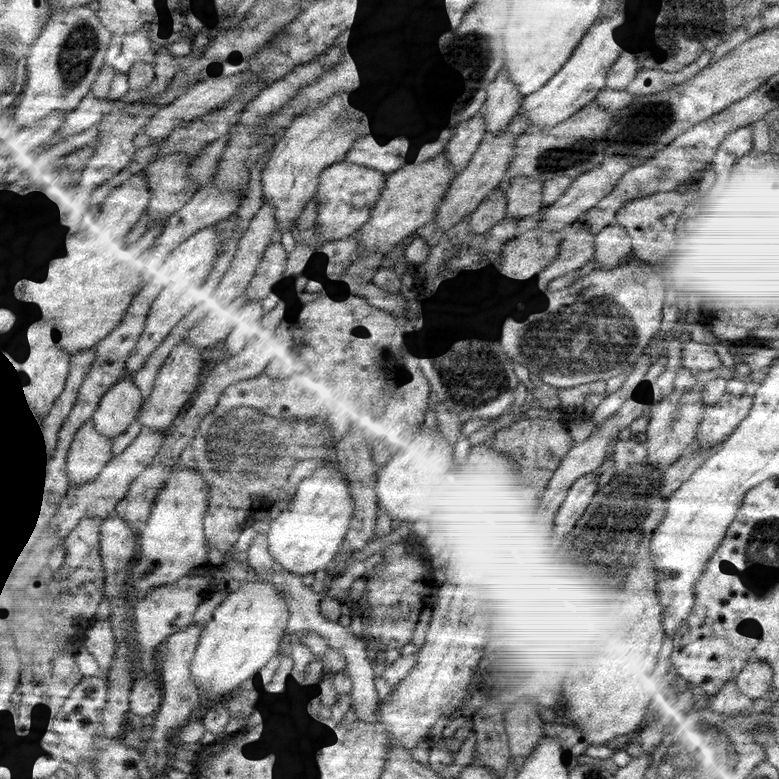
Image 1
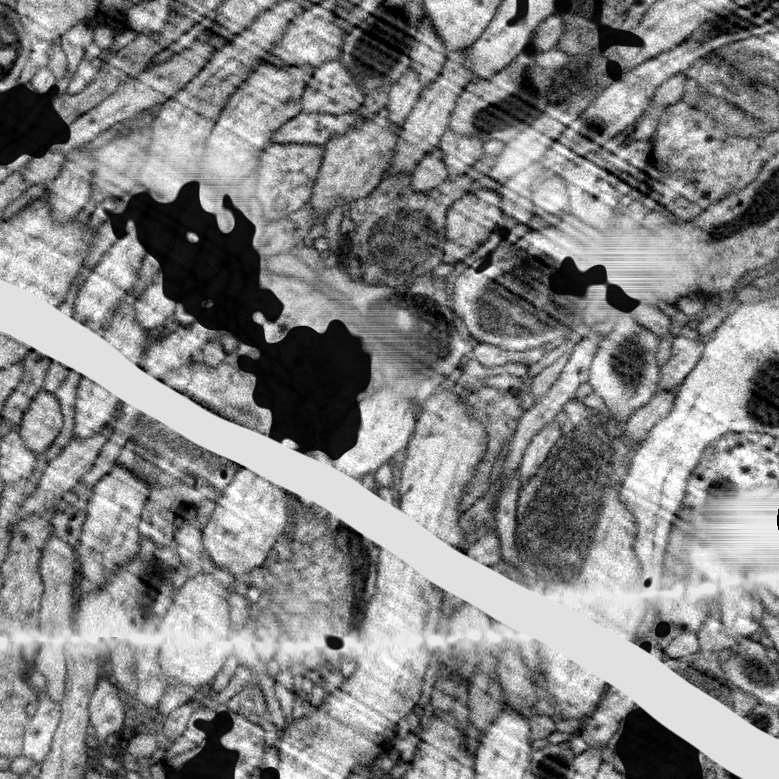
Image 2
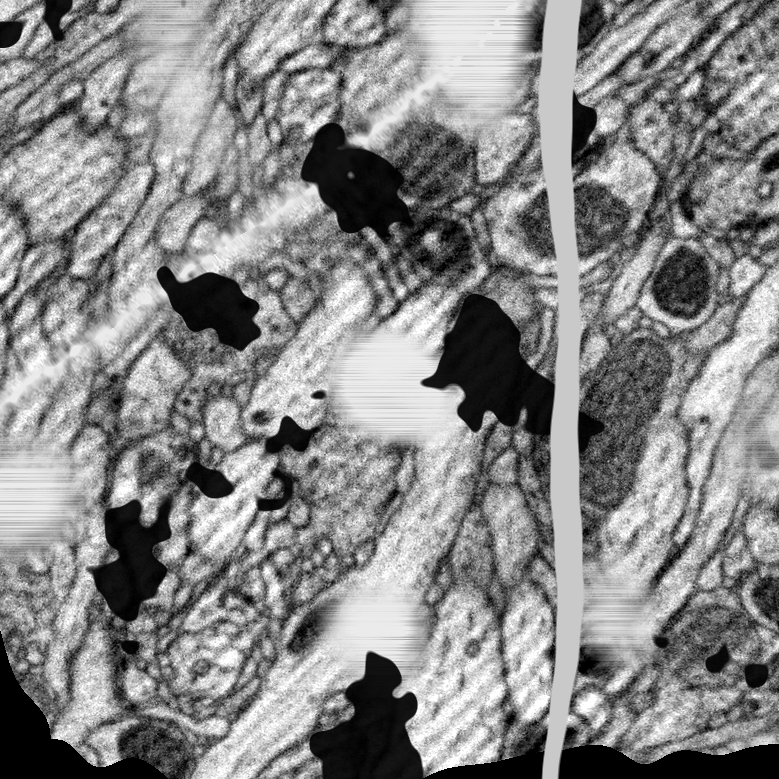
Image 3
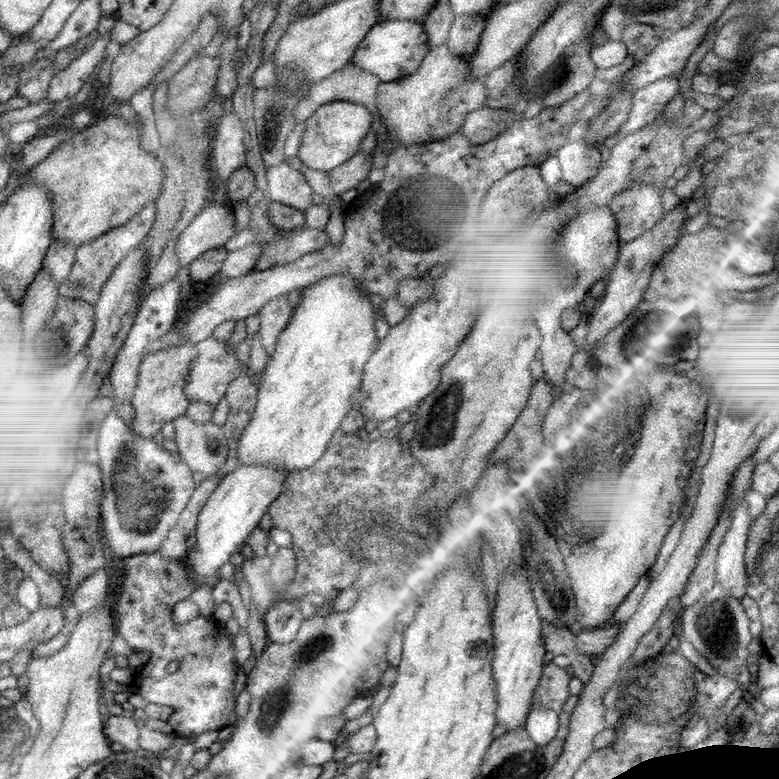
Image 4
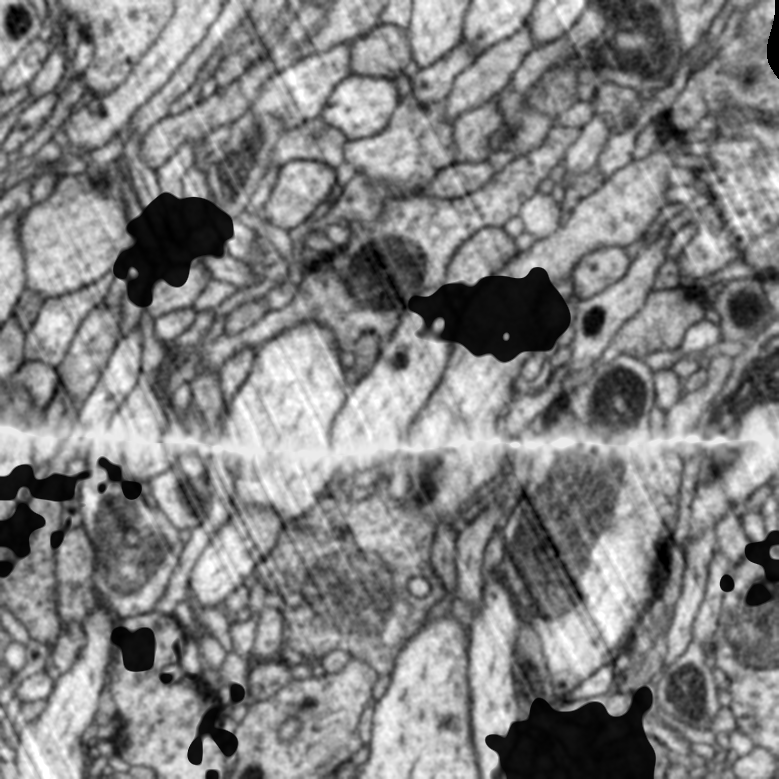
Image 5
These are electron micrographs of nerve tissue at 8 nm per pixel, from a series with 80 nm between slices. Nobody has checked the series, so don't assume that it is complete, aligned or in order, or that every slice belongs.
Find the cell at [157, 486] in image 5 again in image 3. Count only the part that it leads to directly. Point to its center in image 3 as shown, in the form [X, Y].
[222, 416]

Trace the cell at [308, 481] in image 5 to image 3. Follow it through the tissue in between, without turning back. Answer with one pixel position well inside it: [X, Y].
[289, 402]

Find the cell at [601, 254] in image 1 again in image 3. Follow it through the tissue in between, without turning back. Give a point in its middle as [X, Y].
[607, 117]

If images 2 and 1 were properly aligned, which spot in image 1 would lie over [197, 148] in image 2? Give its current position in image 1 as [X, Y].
[267, 160]

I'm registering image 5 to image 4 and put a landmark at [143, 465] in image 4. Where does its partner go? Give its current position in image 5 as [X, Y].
[126, 528]

